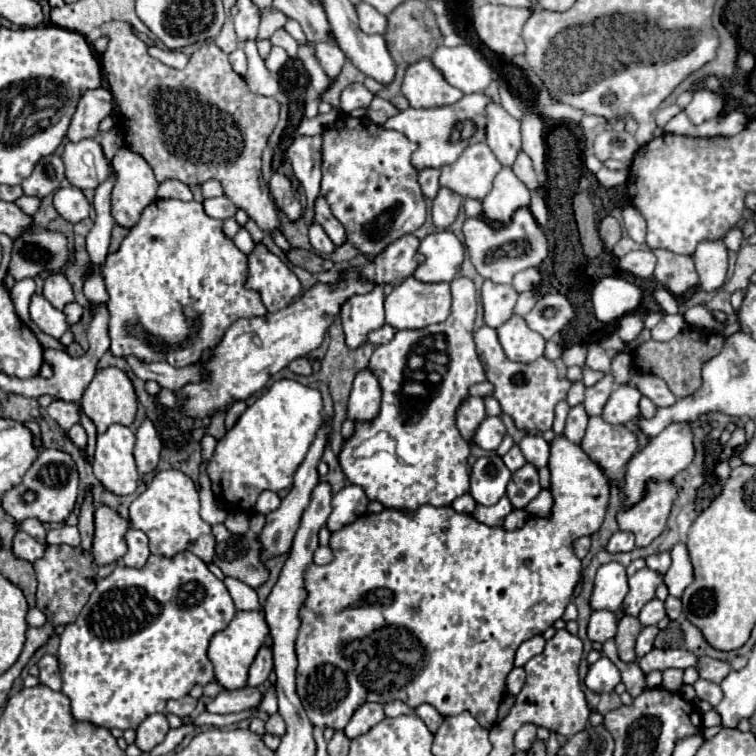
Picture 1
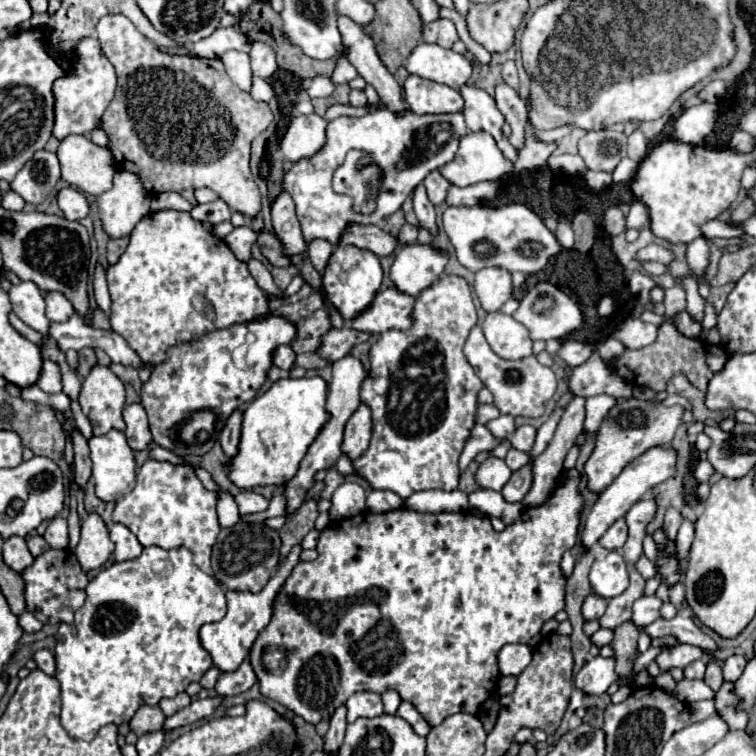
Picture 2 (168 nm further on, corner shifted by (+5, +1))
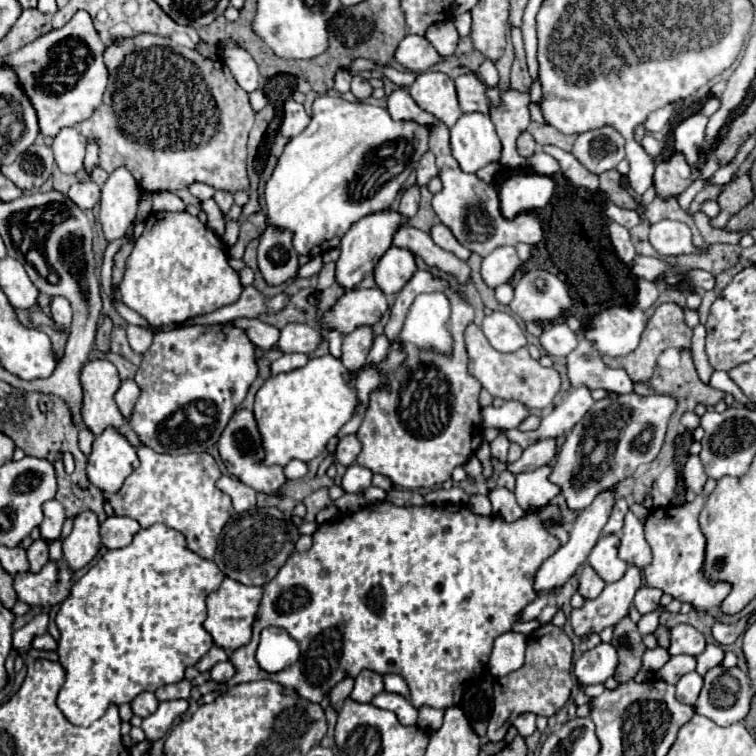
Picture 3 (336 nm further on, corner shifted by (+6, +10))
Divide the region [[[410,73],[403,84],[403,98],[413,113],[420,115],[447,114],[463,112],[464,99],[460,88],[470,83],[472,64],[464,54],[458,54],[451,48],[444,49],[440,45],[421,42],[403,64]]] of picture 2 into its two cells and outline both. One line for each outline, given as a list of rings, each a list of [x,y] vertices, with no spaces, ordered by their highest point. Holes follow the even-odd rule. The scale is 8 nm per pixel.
[[[425,42],[416,45],[403,66],[409,75],[418,75],[456,90],[469,84],[473,73],[472,64],[464,54]]]
[[[410,75],[403,84],[403,98],[413,113],[420,115],[463,112],[460,90]]]

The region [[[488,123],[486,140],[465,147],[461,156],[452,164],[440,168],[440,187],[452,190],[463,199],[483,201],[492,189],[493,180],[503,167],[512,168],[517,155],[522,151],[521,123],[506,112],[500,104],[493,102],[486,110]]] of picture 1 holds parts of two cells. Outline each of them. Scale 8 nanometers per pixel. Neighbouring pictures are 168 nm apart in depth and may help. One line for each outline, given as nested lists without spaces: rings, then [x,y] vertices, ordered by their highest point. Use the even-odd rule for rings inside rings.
[[[493,102],[486,110],[486,143],[498,162],[504,167],[512,168],[517,155],[522,151],[521,123],[506,112],[500,104]]]
[[[480,142],[465,147],[455,162],[442,166],[438,182],[463,199],[483,201],[503,167],[489,146]]]

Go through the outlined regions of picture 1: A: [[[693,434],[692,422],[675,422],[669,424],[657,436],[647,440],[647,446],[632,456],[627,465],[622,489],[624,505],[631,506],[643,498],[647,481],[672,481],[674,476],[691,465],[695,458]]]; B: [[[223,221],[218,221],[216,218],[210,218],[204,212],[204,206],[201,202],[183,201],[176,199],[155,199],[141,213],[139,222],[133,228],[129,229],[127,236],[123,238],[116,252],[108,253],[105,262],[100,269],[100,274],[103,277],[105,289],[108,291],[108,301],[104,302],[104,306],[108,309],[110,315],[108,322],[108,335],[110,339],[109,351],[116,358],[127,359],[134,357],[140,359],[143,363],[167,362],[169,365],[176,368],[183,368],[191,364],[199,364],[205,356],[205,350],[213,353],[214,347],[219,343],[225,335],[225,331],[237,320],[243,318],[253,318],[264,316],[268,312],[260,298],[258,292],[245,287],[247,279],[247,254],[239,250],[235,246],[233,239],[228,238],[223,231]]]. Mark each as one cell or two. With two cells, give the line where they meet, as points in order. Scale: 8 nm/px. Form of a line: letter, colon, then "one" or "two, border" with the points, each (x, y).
A: one
B: one

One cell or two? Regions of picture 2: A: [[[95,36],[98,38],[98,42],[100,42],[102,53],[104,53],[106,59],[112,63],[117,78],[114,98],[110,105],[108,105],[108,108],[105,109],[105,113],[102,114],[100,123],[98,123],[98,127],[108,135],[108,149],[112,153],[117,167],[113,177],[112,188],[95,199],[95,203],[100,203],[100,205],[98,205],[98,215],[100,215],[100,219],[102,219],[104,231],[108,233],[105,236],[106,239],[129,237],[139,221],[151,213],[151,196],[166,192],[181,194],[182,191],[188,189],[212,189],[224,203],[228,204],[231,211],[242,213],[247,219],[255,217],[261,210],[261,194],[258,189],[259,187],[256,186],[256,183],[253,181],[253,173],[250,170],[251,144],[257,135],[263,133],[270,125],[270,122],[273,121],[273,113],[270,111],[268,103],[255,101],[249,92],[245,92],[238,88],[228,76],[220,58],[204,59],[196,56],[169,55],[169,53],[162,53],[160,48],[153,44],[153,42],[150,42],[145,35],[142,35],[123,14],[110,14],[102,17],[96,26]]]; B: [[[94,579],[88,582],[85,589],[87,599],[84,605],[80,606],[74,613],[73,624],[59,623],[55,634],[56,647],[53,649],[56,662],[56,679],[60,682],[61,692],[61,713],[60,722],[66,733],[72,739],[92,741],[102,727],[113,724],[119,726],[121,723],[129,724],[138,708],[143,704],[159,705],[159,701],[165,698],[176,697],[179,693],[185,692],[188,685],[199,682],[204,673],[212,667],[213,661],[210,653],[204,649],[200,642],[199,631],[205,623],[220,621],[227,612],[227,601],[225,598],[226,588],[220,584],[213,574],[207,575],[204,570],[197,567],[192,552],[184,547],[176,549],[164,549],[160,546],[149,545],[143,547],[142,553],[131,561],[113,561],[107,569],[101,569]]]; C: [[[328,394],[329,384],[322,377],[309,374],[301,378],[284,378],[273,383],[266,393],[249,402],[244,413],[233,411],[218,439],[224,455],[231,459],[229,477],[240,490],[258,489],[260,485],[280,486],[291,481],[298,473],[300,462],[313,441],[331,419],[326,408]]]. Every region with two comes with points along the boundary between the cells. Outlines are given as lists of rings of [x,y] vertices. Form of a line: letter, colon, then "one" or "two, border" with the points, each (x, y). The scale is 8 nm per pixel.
A: two, border (117, 170), (128, 169), (135, 173), (139, 177), (141, 185), (150, 196)
B: one
C: two, border (243, 413), (236, 453), (230, 458)

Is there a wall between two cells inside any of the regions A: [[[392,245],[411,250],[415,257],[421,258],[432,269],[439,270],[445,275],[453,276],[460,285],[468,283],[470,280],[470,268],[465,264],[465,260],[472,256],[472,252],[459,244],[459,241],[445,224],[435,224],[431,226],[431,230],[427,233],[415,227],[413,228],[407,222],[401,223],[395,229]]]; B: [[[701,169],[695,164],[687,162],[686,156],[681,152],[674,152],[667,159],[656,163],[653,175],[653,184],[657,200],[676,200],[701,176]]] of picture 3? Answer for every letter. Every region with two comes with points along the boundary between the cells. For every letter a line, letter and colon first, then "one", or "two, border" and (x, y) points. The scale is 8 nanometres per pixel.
A: two, border (428, 232), (430, 237), (440, 247), (451, 251), (464, 261)
B: one

